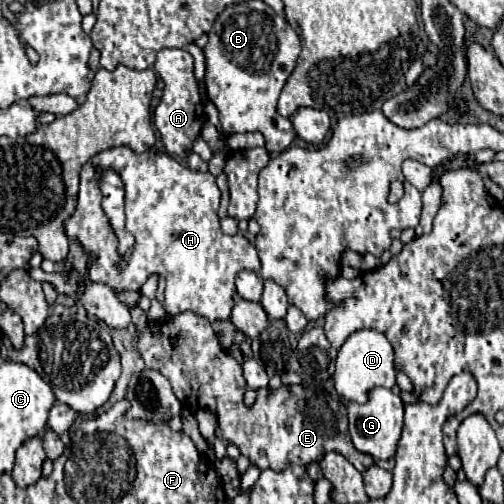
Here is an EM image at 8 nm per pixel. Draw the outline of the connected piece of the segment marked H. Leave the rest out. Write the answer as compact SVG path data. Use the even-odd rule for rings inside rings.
M117 146L109 148L91 162L87 162L81 168L81 186L79 186L79 196L77 196L77 206L71 218L63 222L65 234L69 240L77 240L85 254L89 256L89 266L87 274L89 280L93 282L103 282L111 286L113 290L139 290L151 274L165 276L167 280L167 290L165 290L165 302L163 308L169 316L175 316L179 312L193 312L199 316L209 318L209 322L215 320L227 320L231 310L233 310L233 294L235 294L235 276L241 270L253 270L257 272L261 268L259 256L255 246L241 234L237 236L227 236L221 234L219 218L217 218L217 208L219 208L219 188L215 184L215 176L209 172L193 172L187 166L179 164L175 158L169 154L155 154L155 152L143 152L137 154L127 146ZM99 168L113 168L121 174L123 184L125 184L125 210L127 210L127 230L135 236L135 250L131 254L131 260L125 270L119 270L115 264L119 260L117 254L117 238L109 226L107 216L101 210L101 192L97 186L97 170Z

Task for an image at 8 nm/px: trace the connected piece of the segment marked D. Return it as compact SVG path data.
M357 330L351 334L345 344L339 348L339 356L335 360L333 372L335 390L341 398L351 402L367 402L367 394L375 386L391 388L395 386L395 368L393 368L393 348L389 340L377 330Z

